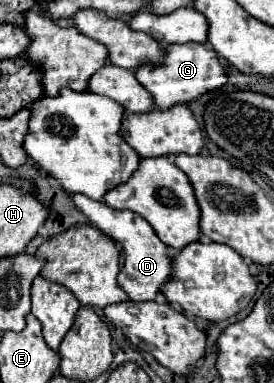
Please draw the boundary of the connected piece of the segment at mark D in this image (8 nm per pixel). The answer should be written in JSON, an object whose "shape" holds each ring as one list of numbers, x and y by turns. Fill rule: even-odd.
{"shape":[[79,193,69,195,69,197,71,197,71,203,89,219,89,223,93,223,99,231,103,231,107,237,111,237,115,243,121,245,125,263,123,263,123,269,121,269,117,281,119,281,119,287,123,287,123,291,129,295,129,299,131,301,155,299,155,295,161,291,161,285,171,275,171,259,167,255,167,245,161,243,161,239,155,235,153,227,137,213,111,209,101,201,87,199,85,195,79,195]]}

